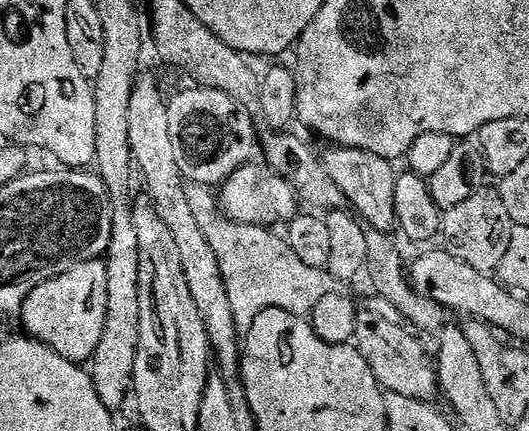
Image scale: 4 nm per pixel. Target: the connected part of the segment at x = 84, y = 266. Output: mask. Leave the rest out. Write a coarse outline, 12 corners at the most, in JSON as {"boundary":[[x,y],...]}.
{"boundary":[[104,261],[72,264],[27,295],[26,335],[72,362],[94,356]]}

